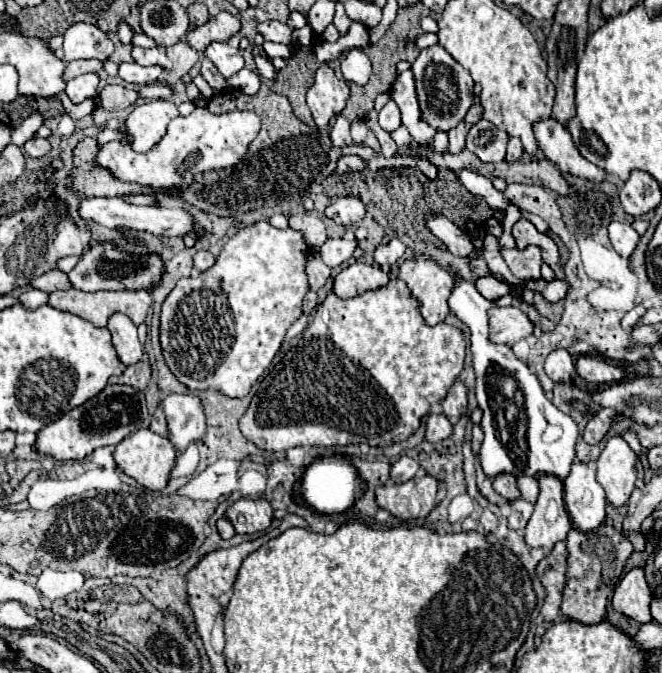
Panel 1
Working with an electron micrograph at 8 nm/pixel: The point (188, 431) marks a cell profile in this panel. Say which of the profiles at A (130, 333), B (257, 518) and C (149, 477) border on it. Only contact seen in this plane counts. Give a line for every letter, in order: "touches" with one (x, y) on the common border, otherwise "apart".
A: apart
B: apart
C: touches (173, 444)

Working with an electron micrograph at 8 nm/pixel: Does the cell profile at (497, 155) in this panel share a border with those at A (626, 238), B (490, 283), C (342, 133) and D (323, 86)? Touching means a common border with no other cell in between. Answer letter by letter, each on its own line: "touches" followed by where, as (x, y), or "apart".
A: apart
B: apart
C: apart
D: apart

